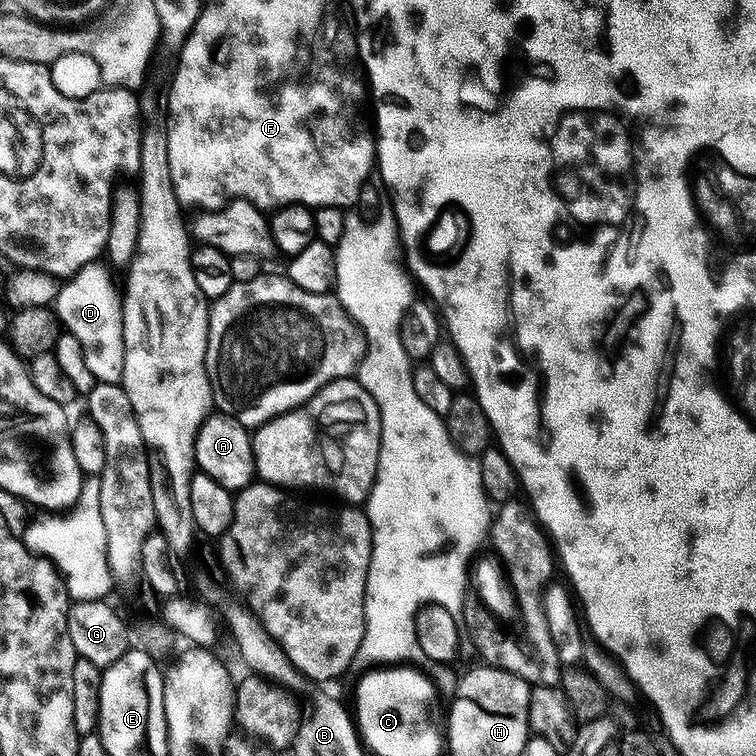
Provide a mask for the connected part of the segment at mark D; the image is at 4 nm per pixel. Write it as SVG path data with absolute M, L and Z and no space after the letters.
M93 262L80 269L67 282L59 285L54 301L54 315L63 331L76 338L90 366L90 374L101 384L120 384L124 369L124 339L122 338L122 298L112 286L109 269Z

